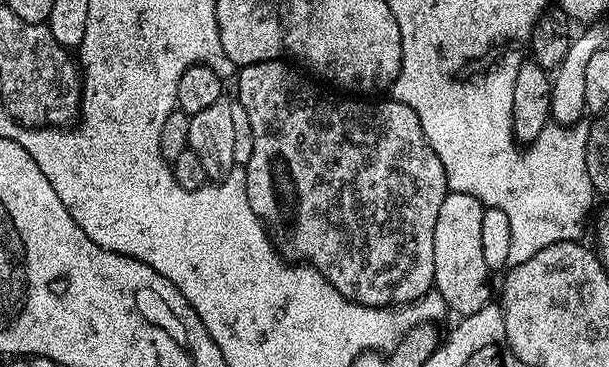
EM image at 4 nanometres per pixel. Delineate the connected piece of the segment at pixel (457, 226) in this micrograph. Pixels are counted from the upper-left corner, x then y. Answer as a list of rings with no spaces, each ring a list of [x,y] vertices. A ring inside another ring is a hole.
[[[451,191],[444,197],[435,225],[434,290],[443,298],[446,308],[456,316],[470,317],[490,304],[491,270],[485,263],[481,244],[481,222],[484,205],[473,195]]]

